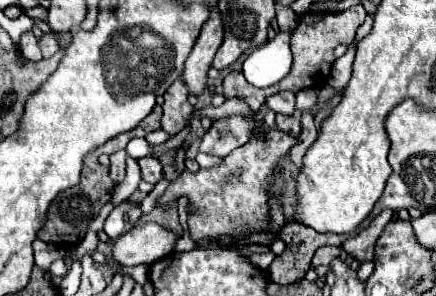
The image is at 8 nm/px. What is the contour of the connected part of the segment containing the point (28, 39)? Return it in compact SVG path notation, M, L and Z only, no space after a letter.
M24 32L22 38L20 38L20 52L26 56L26 58L32 58L32 60L42 60L42 52L36 44L36 36L32 32Z

